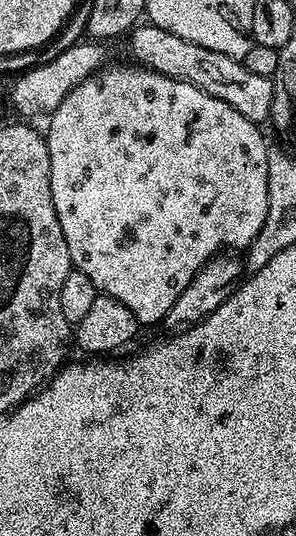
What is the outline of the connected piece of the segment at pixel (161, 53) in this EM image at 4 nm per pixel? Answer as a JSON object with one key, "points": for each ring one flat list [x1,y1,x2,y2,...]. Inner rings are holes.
{"points":[[151,23,137,24,136,28,127,34,128,53,133,62,153,69,167,77,190,83,206,95,214,95,214,99,222,99,222,103,230,103,234,111,246,115,246,119,264,123,272,115,272,79,256,75,248,71,243,60,227,57,218,51,210,51,206,47,198,47,198,43,190,43,170,31]]}

